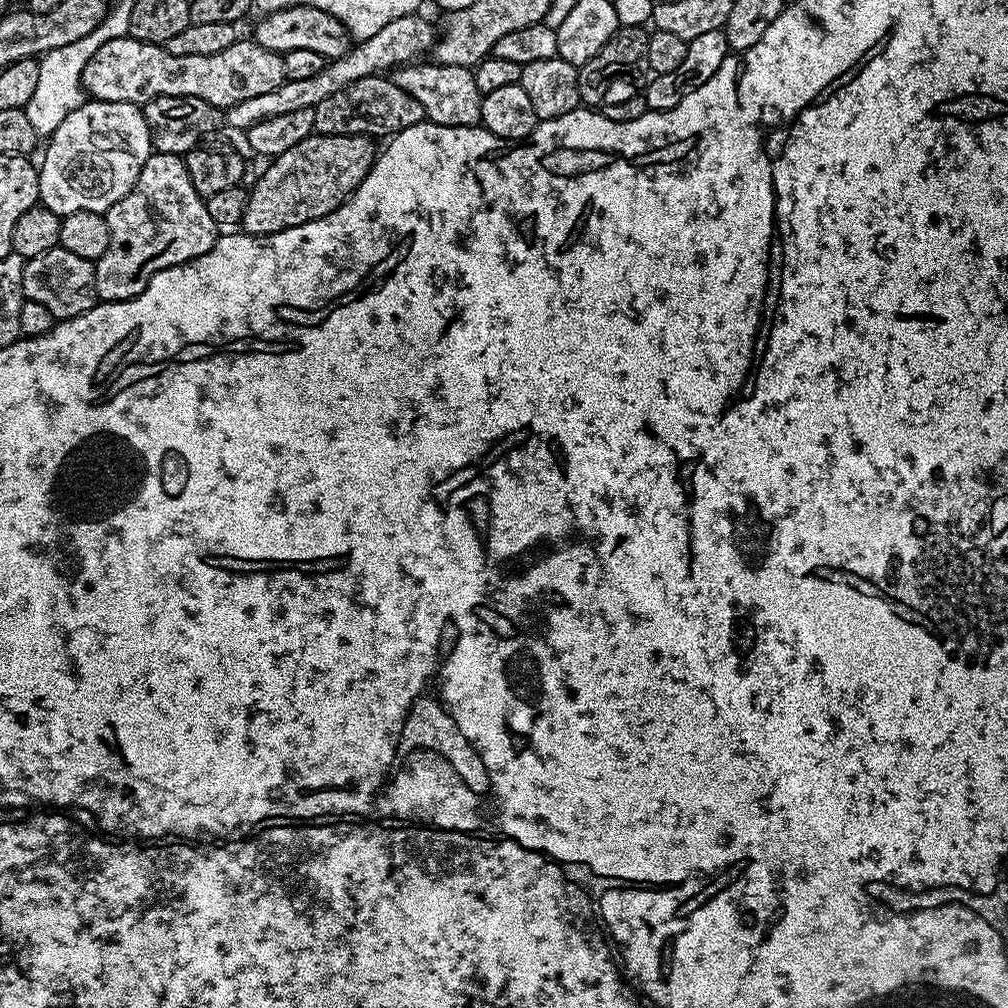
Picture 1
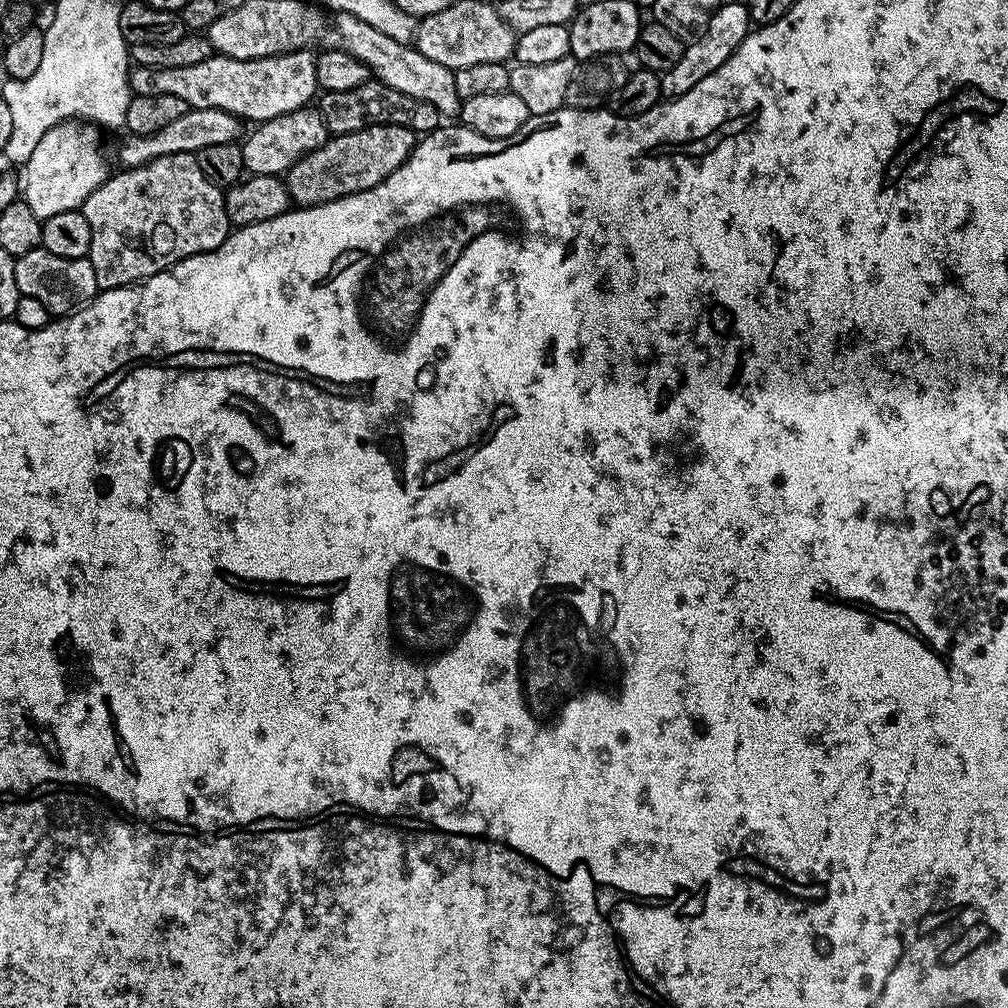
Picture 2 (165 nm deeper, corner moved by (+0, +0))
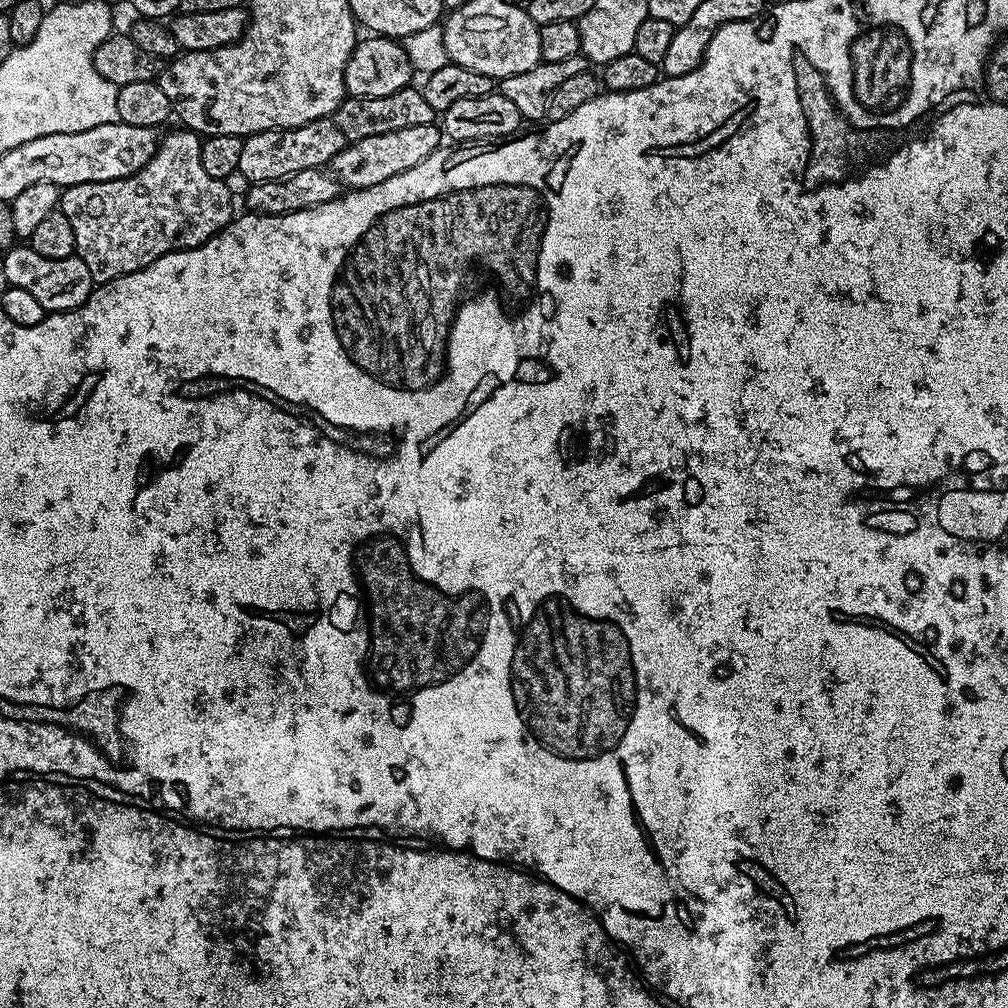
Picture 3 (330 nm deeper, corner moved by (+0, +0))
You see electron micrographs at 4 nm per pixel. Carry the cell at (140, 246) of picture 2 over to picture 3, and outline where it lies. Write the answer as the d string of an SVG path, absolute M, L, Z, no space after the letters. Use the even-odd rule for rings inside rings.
M187 130L172 132L159 141L156 153L132 176L110 182L86 182L63 189L60 194L59 211L70 218L74 226L75 255L86 262L93 281L102 285L108 280L149 268L167 252L183 252L185 248L197 248L221 232L234 218L234 198L223 180L210 178L202 166L201 137Z

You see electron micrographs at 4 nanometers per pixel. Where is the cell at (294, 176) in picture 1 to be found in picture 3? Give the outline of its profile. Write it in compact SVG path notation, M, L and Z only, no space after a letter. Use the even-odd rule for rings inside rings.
M439 123L406 126L406 130L390 130L390 134L374 134L374 138L351 141L342 154L334 154L330 168L345 189L369 188L386 182L386 178L394 178L394 174L410 170L410 166L418 166L418 162L430 158L440 147L442 128Z

